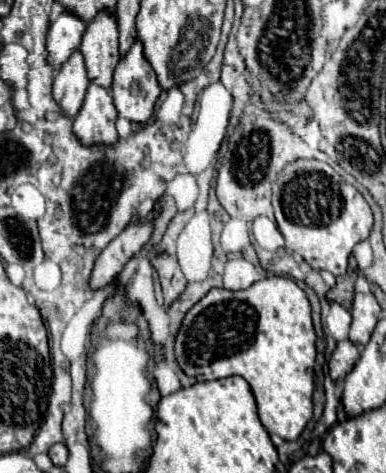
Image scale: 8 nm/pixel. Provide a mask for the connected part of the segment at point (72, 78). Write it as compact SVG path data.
M73 52L73 56L61 66L53 80L53 100L59 104L61 112L67 118L75 118L85 92L89 86L89 78L85 76L85 62L81 52Z

